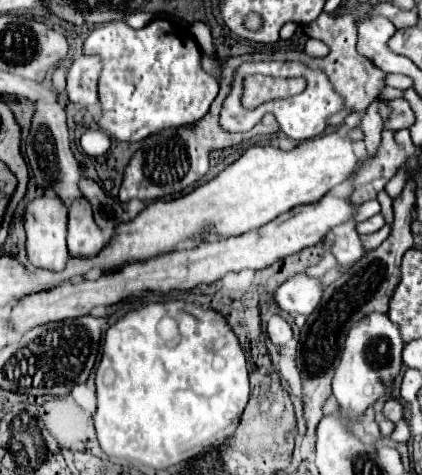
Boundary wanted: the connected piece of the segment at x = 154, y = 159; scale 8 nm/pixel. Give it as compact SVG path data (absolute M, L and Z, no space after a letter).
M254 52L254 54L244 54L244 56L236 56L236 58L228 58L224 62L220 60L212 60L208 56L202 56L202 68L206 68L208 74L216 76L220 80L220 92L216 96L216 100L212 102L208 114L196 122L196 130L184 130L184 128L164 128L158 134L150 136L144 146L132 156L128 168L124 170L124 180L120 186L120 202L128 202L128 200L144 200L144 202L152 202L152 200L176 200L178 196L186 196L188 192L192 192L192 184L196 184L200 178L204 178L208 174L208 152L210 150L218 150L218 148L226 148L226 146L234 146L240 140L258 136L258 134L274 134L278 132L278 123L272 114L266 114L250 132L226 132L220 124L220 110L222 104L226 100L226 96L230 94L230 84L232 84L232 76L236 72L236 68L242 62L250 62L250 60L260 60L260 58L276 58L274 54L262 54L262 52Z

